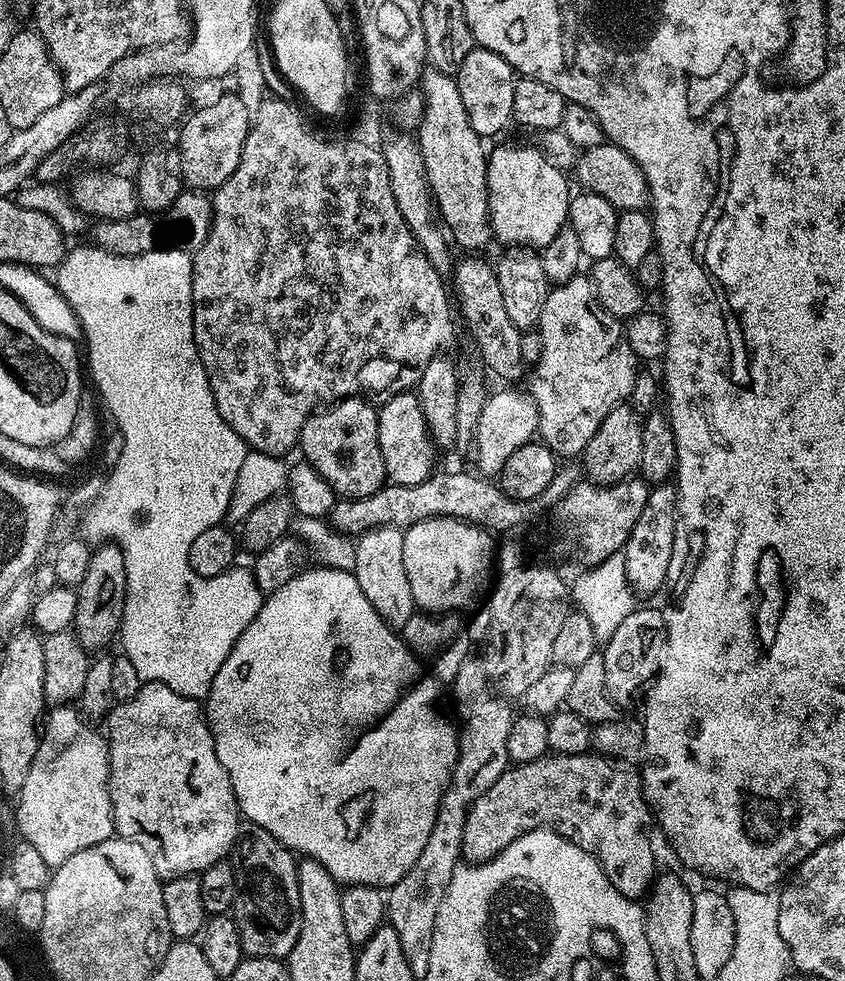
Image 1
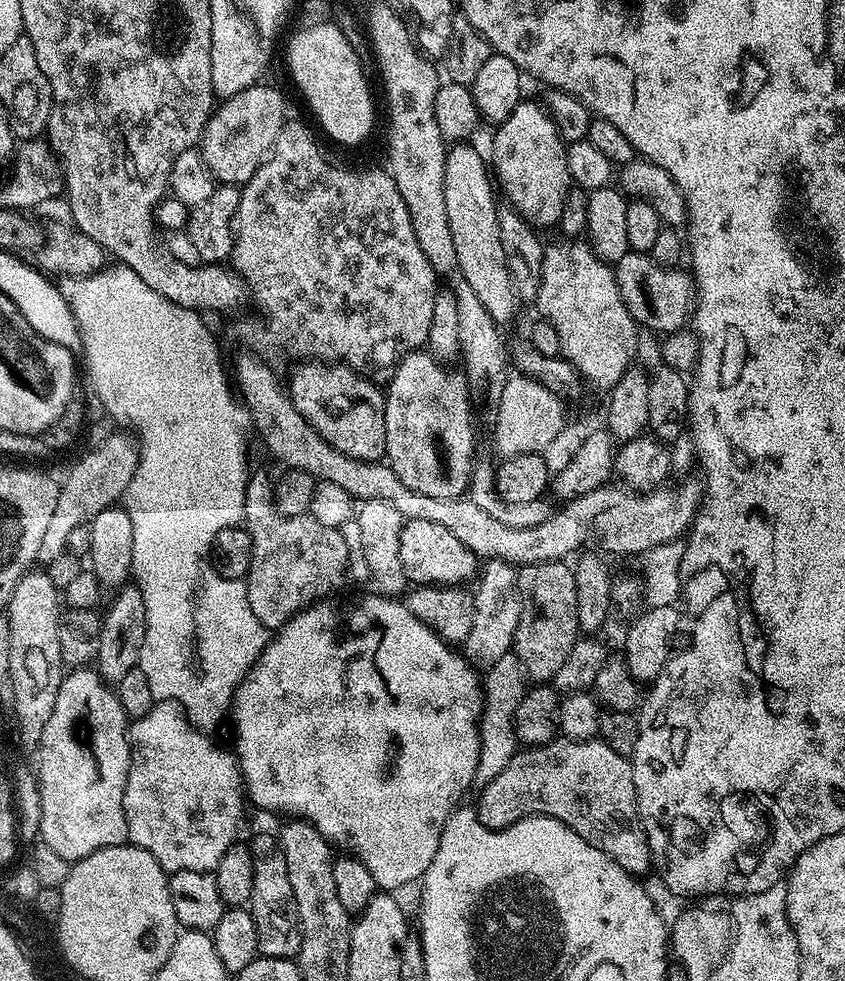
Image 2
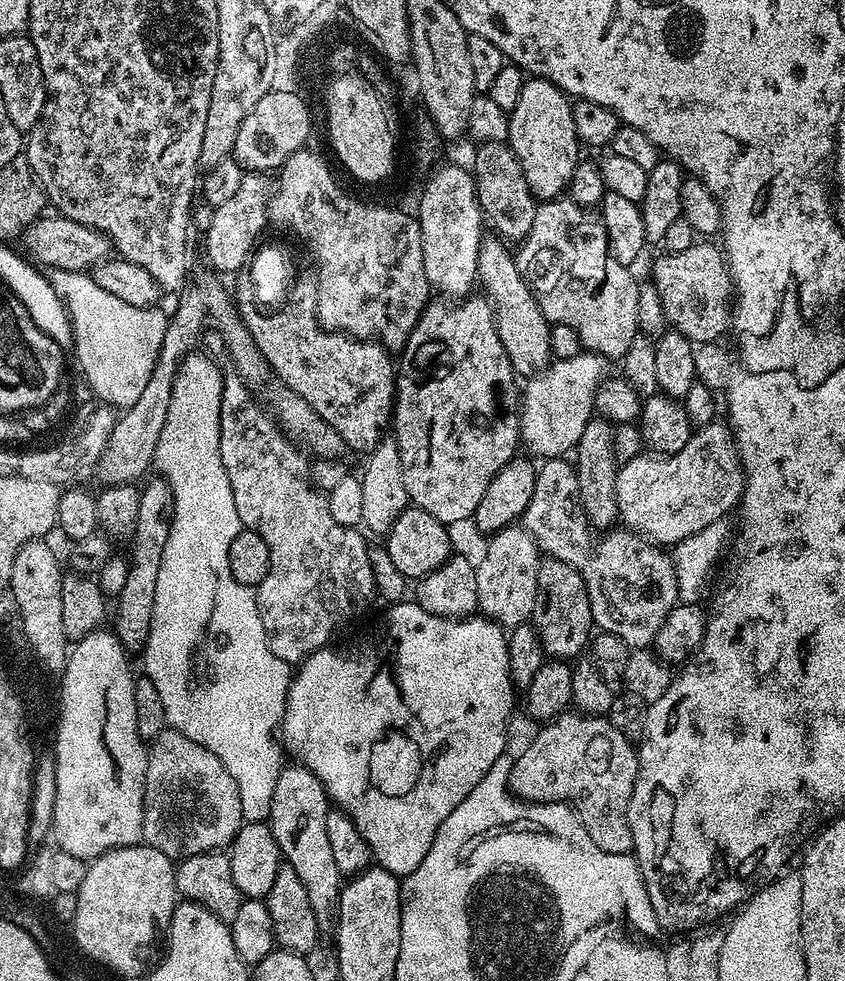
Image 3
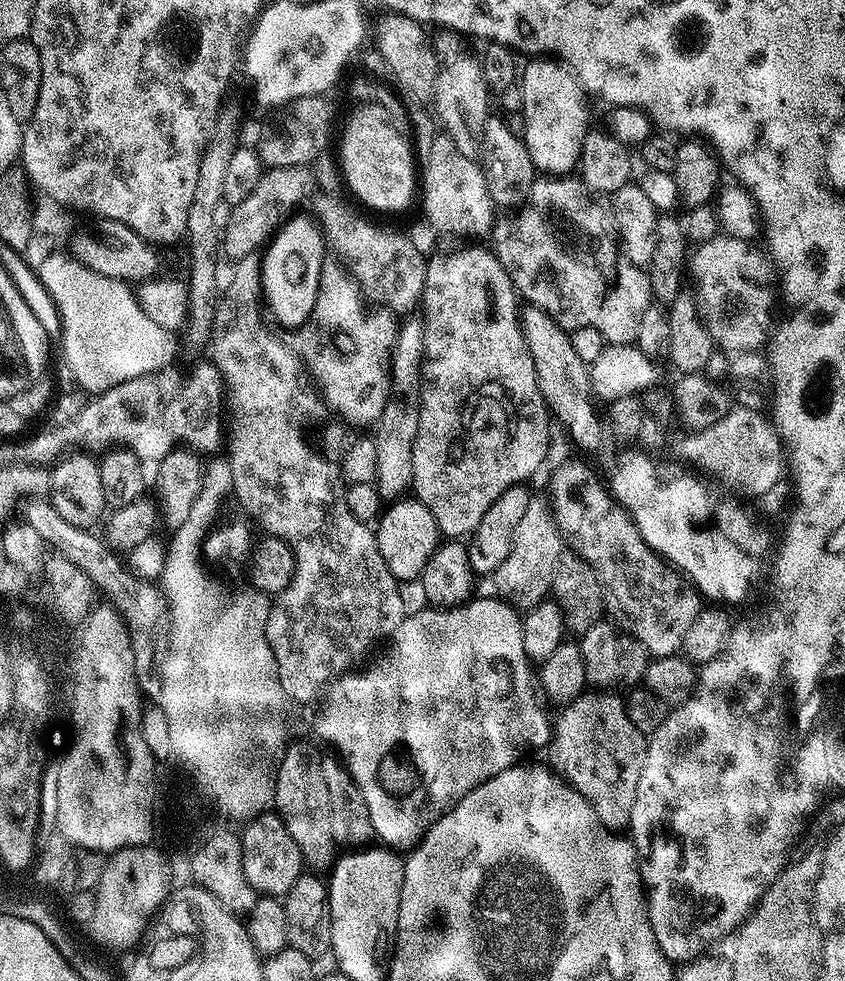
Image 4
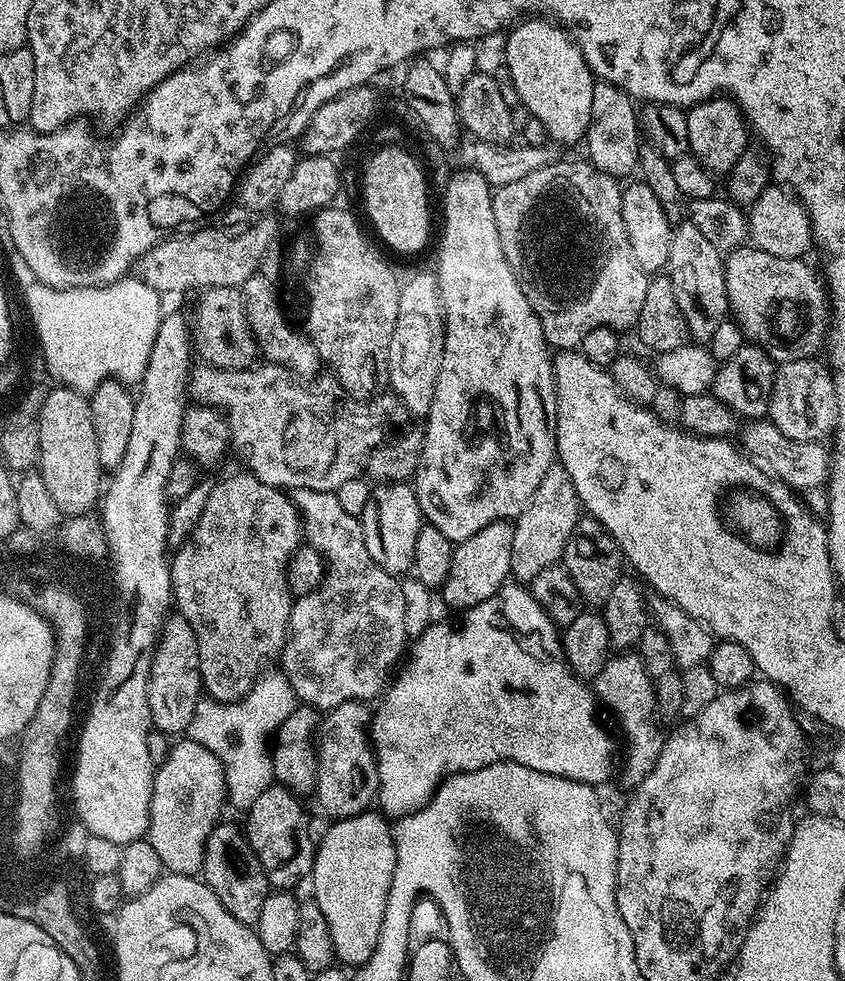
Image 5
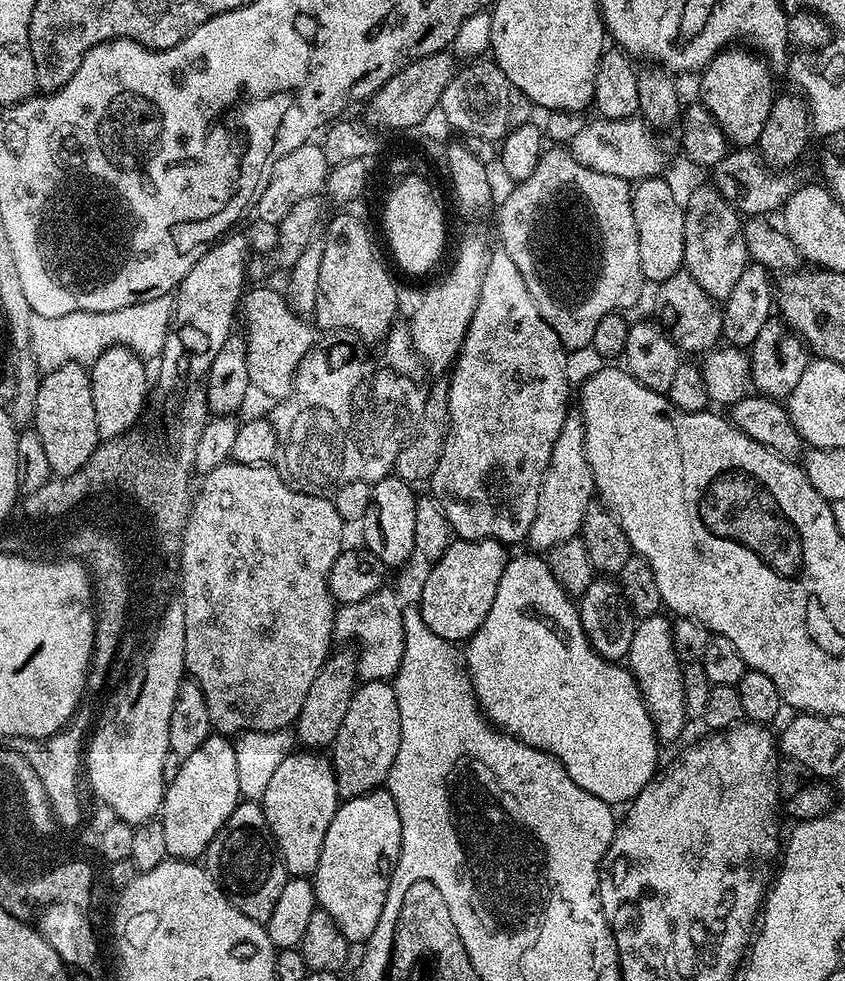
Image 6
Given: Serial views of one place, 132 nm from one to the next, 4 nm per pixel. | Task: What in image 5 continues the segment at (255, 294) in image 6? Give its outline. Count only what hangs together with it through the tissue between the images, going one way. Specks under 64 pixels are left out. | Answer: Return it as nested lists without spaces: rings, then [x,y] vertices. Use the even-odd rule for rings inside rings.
[[[206,288],[199,296],[196,317],[193,315],[190,320],[195,355],[213,368],[253,367],[258,360],[258,349],[244,312],[243,291],[240,288]]]

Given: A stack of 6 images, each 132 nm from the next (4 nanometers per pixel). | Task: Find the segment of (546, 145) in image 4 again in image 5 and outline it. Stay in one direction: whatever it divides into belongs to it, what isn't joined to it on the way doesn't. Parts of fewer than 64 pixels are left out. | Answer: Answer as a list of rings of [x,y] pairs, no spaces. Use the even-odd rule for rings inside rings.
[[[548,18],[521,19],[507,36],[508,41],[504,44],[504,60],[508,63],[505,64],[506,70],[514,82],[514,90],[518,90],[522,107],[529,116],[538,118],[538,122],[546,126],[549,141],[560,146],[576,144],[579,140],[581,143],[587,137],[590,126],[590,106],[594,102],[596,80],[580,47],[565,29]]]

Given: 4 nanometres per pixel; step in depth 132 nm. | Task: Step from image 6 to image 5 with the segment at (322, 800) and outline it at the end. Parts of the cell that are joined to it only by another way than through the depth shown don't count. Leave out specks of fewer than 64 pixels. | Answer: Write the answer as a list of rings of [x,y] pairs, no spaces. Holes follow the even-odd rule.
[[[273,782],[246,810],[246,835],[258,862],[268,873],[268,882],[276,890],[292,890],[299,880],[307,881],[312,871],[314,836],[308,833],[305,801],[284,785]]]

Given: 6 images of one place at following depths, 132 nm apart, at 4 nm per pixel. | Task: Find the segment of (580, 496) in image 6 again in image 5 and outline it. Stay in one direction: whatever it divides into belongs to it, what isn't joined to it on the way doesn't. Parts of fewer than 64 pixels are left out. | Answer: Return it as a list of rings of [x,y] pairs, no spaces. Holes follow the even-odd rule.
[[[553,462],[550,470],[542,474],[534,498],[514,521],[514,550],[510,554],[512,576],[520,582],[530,582],[534,574],[546,570],[546,566],[557,563],[566,550],[566,542],[577,531],[576,523],[582,517],[580,499],[570,482],[570,474],[558,462]]]

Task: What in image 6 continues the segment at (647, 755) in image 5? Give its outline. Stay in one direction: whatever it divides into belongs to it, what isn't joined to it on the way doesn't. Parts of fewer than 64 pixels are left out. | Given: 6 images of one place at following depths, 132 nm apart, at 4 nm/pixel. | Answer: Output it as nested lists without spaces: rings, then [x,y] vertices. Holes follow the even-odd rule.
[[[667,615],[643,617],[634,630],[634,642],[626,657],[626,667],[635,678],[644,695],[644,705],[652,714],[652,725],[656,728],[656,739],[676,740],[684,732],[684,724],[689,723],[686,714],[686,690],[682,690],[682,659],[672,641],[673,621]]]

